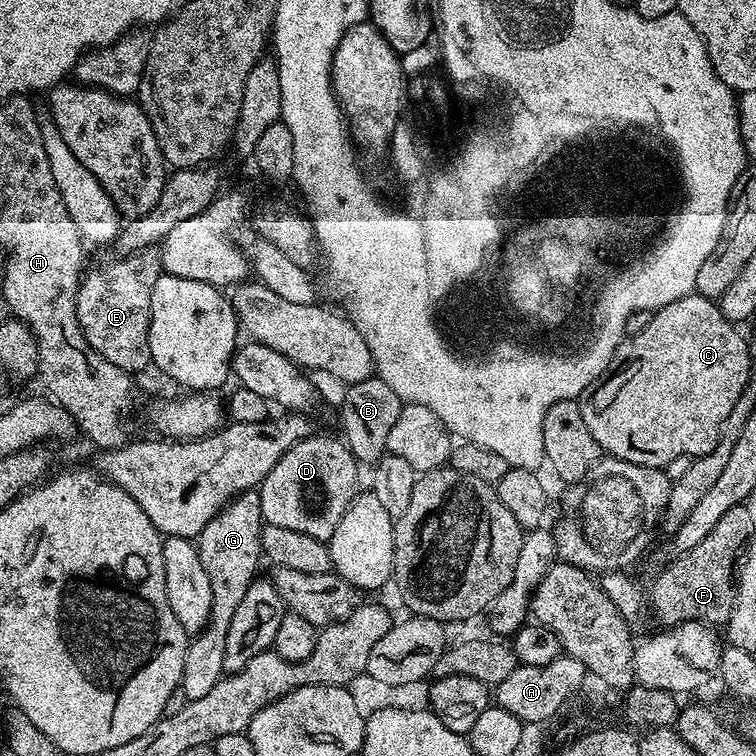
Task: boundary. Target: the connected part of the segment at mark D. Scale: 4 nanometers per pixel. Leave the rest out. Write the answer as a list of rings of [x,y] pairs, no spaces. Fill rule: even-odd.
[[[313,434],[300,440],[278,458],[274,470],[260,483],[260,509],[265,524],[286,526],[286,530],[298,530],[298,534],[310,534],[310,538],[327,542],[358,494],[356,467],[358,461],[343,439]]]

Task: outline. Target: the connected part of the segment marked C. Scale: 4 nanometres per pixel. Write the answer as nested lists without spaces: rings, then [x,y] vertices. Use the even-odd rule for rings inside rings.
[[[699,294],[678,298],[678,302],[670,302],[670,306],[662,306],[658,311],[651,313],[647,320],[648,325],[641,332],[634,333],[633,331],[618,346],[607,372],[592,385],[587,395],[579,401],[579,405],[582,410],[582,418],[586,421],[586,427],[589,428],[590,434],[594,434],[594,442],[598,442],[601,453],[607,454],[613,460],[625,460],[634,462],[638,466],[664,470],[676,458],[705,456],[714,450],[714,446],[720,440],[722,426],[726,418],[730,418],[730,410],[734,410],[734,402],[738,402],[742,390],[748,384],[754,364],[752,364],[751,354],[748,353],[747,342],[740,337],[741,329],[725,318],[715,299]]]

